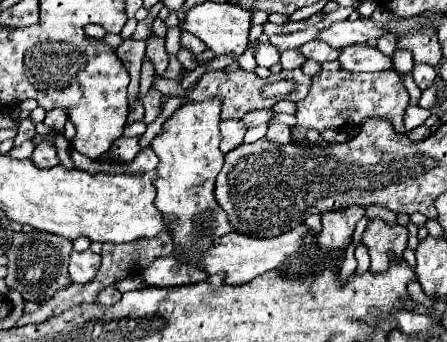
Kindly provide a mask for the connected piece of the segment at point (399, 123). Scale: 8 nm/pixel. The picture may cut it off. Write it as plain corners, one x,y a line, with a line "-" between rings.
395,69
379,73
349,73
349,71
319,71
311,79
309,95
297,103
297,125
293,131
293,141
305,143
305,133
317,129
347,129
361,125
367,117
389,117
393,119
393,129
403,133
403,113
409,105
409,93

